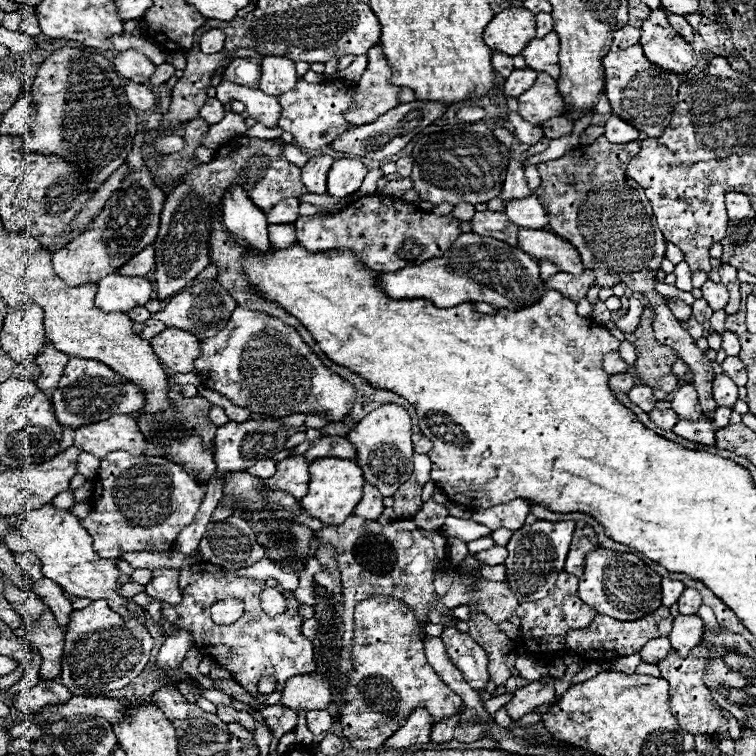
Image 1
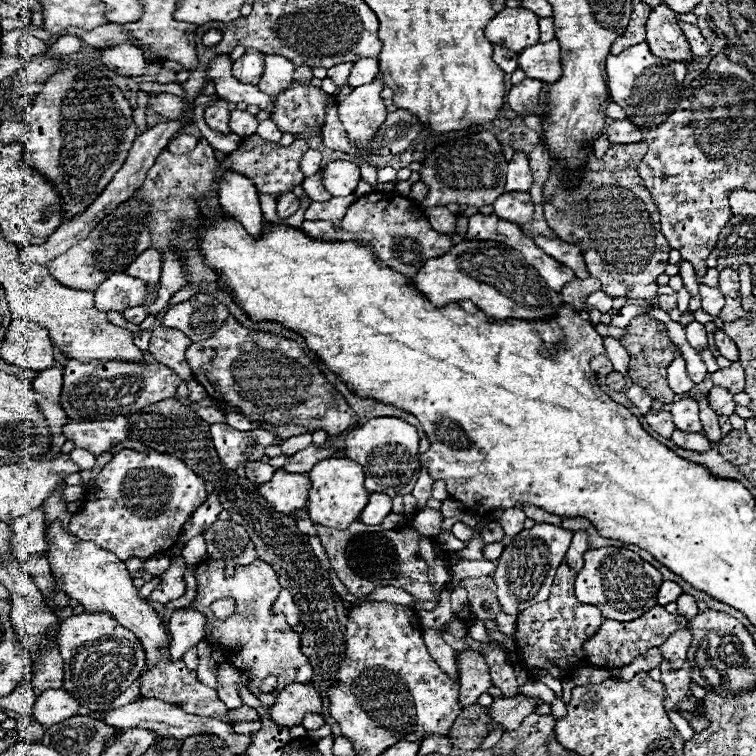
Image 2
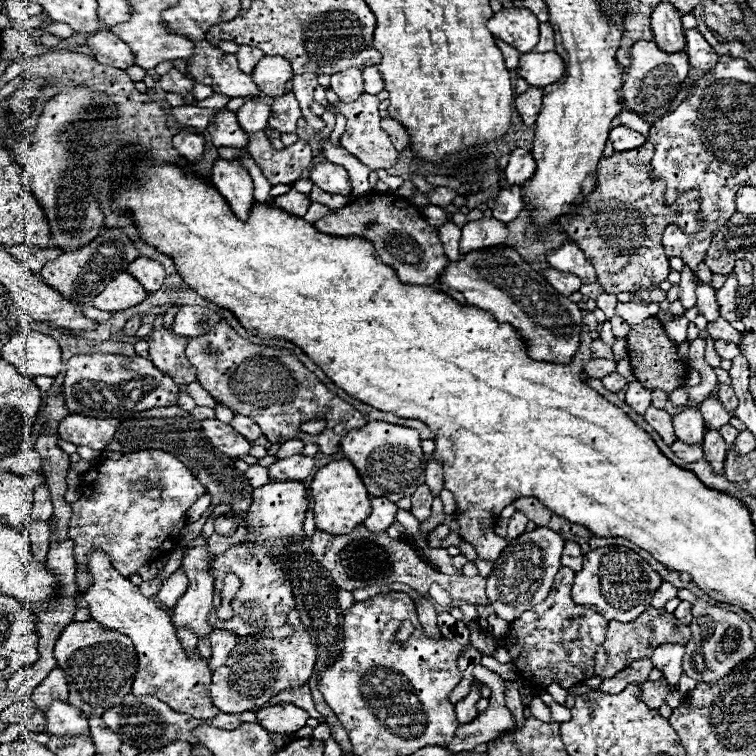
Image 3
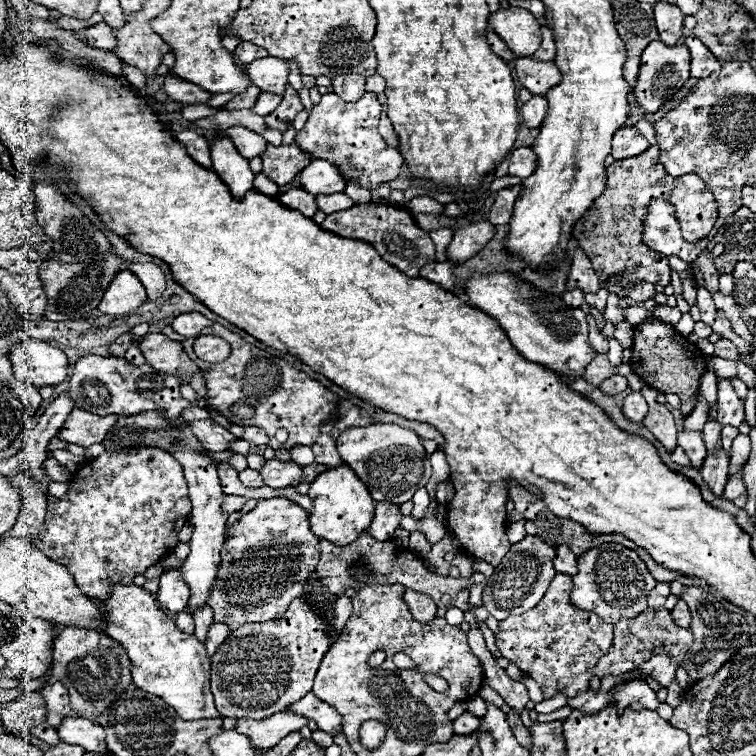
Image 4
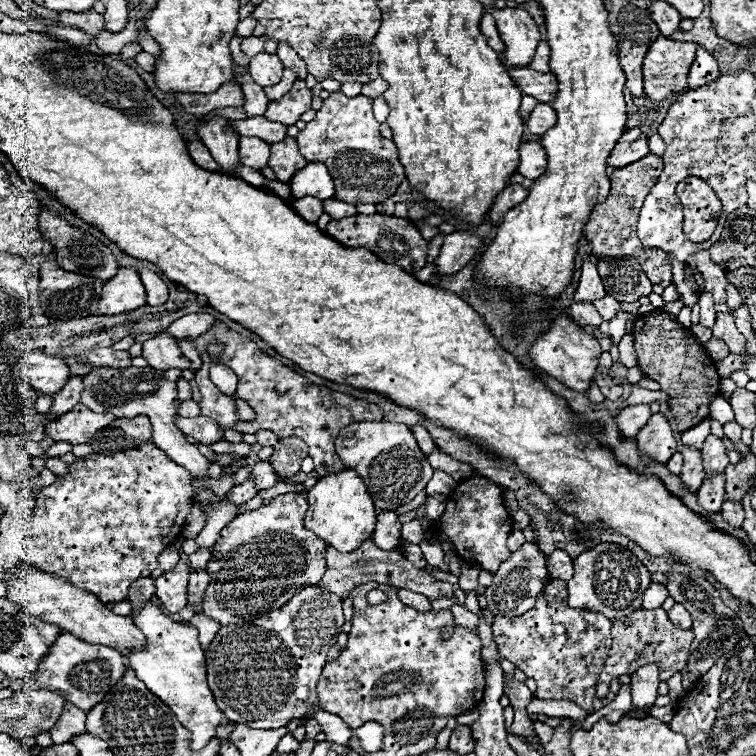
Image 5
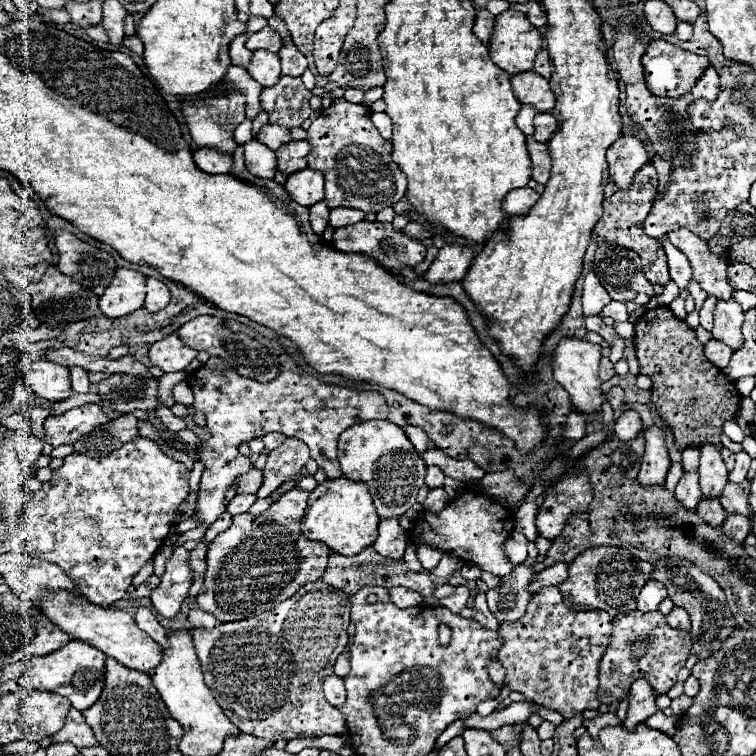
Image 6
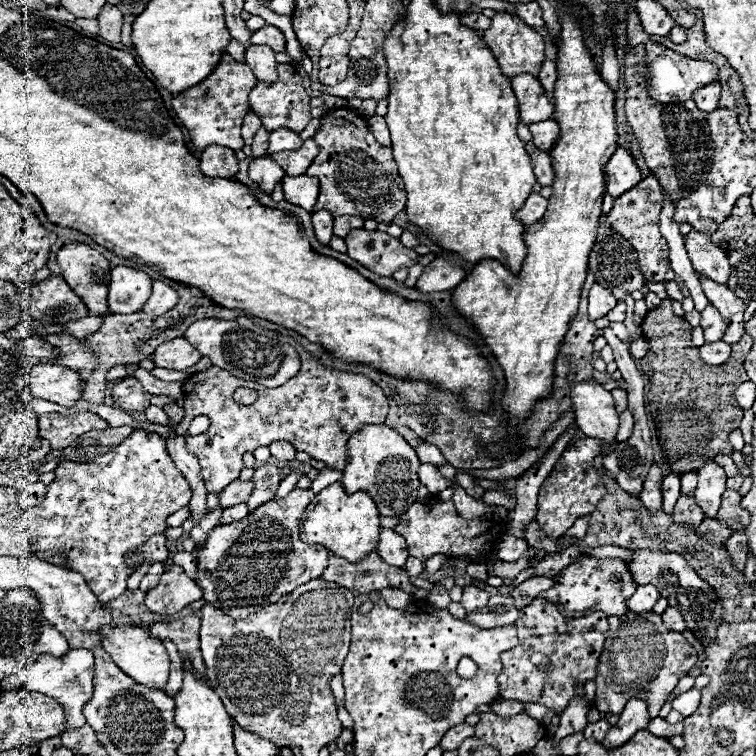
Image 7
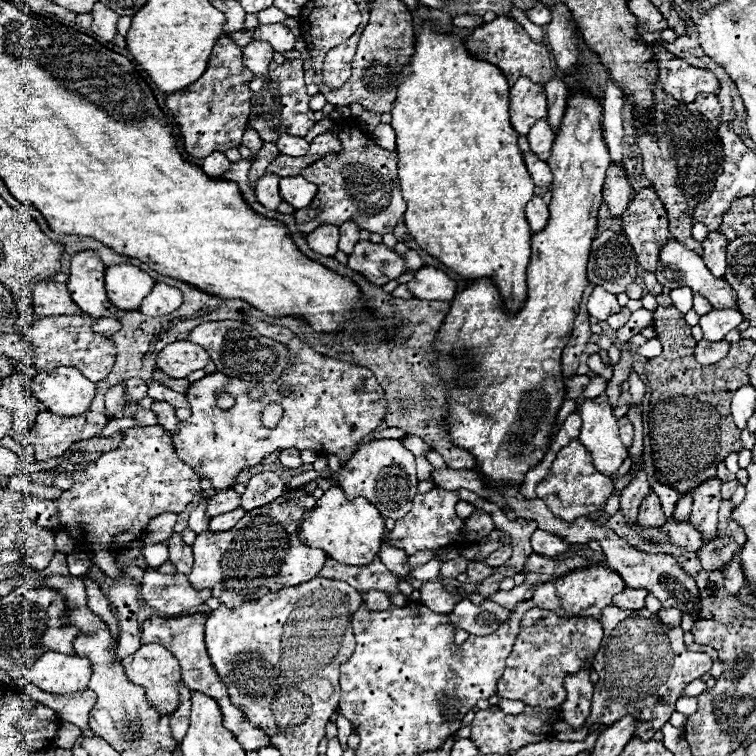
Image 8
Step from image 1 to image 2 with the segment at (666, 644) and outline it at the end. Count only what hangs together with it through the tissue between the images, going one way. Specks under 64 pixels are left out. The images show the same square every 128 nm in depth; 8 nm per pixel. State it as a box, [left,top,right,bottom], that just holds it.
[616,648,662,680]

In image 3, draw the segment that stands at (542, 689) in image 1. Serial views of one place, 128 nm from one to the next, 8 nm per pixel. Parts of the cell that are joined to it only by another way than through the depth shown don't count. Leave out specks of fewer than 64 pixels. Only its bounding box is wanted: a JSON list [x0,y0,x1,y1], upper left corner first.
[446,666,516,752]

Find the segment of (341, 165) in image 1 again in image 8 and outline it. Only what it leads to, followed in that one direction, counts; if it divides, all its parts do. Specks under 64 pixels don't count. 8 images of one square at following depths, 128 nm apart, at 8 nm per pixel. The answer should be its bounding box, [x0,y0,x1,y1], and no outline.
[280,176,316,210]

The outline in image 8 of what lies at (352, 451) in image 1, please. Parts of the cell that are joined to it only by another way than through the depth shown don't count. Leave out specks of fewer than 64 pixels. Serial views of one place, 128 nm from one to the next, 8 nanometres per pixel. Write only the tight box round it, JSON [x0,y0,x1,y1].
[208,490,240,518]

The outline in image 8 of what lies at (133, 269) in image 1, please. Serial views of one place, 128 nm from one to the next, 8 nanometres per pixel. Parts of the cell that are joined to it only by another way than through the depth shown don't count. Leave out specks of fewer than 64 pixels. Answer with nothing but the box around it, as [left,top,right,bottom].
[140,282,182,316]

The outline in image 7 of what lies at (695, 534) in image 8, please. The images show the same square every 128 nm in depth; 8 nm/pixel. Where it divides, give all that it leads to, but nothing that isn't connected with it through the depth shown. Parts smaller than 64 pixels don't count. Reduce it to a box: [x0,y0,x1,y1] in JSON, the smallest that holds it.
[674,494,704,528]

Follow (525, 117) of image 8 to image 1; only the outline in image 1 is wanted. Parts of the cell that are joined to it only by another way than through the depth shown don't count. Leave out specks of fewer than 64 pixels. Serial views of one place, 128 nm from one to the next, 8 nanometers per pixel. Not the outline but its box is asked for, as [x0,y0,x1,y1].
[522,32,560,78]

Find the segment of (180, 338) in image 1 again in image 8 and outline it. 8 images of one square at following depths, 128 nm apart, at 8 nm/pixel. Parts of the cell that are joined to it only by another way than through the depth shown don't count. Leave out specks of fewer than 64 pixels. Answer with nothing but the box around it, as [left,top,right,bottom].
[158,340,210,378]

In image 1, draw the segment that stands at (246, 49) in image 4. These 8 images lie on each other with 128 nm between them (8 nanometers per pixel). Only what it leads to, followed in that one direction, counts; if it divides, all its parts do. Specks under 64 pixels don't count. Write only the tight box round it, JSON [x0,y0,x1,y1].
[222,58,261,88]

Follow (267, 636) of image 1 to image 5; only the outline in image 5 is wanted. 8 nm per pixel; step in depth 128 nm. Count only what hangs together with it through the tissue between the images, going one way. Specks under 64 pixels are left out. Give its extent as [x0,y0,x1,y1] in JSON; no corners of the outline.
[202,494,352,744]

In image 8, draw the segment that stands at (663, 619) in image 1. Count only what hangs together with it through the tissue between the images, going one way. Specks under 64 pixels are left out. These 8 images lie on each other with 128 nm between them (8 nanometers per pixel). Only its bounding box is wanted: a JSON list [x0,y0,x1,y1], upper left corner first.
[588,606,712,740]

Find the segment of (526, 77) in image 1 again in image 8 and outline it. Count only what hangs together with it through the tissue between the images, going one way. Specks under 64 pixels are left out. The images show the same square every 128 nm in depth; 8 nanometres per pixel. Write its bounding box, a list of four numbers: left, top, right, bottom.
[528,120,554,160]

